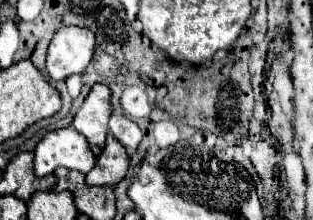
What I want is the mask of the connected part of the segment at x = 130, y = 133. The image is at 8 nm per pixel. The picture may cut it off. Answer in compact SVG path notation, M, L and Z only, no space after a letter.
M112 114L112 118L110 118L110 134L124 144L124 148L130 156L136 152L140 140L142 140L142 132L136 126L136 122L132 122L126 116L116 116L116 114Z

